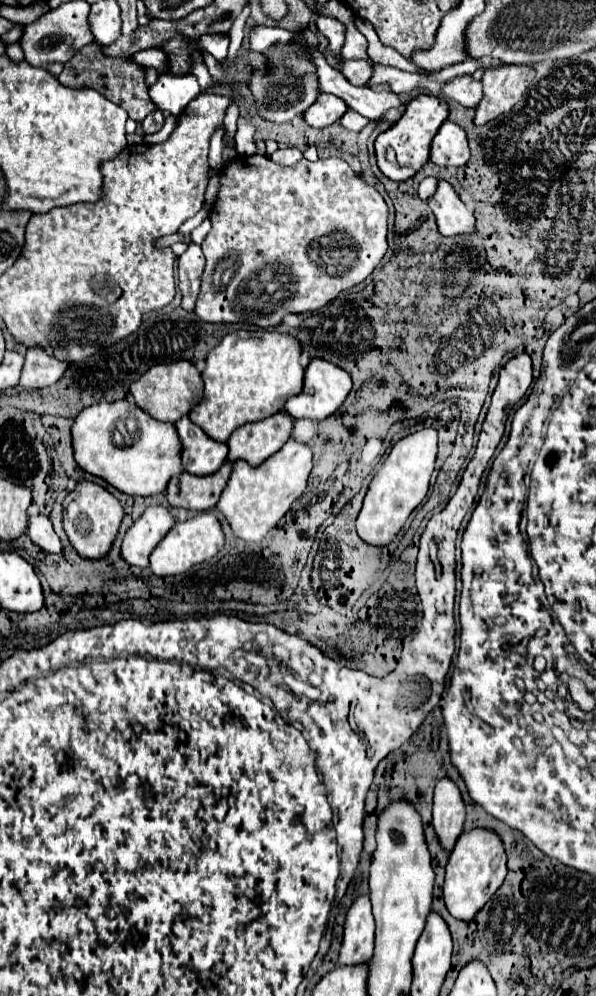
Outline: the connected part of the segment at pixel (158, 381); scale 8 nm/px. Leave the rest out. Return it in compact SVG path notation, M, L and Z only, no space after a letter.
M175 361L169 365L151 367L139 381L135 381L129 387L129 393L133 395L135 405L147 411L151 417L165 423L175 423L177 419L187 415L195 407L195 403L199 403L201 393L203 393L203 379L193 363Z

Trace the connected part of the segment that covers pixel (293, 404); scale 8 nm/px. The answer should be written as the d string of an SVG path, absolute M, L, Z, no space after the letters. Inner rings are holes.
M313 359L307 369L305 369L305 383L303 383L303 391L291 399L287 399L287 403L283 405L283 411L293 417L293 419L327 419L329 415L333 415L343 401L347 399L347 393L351 391L351 377L335 367L333 363L327 363L323 359ZM313 389L313 395L309 395L309 391Z

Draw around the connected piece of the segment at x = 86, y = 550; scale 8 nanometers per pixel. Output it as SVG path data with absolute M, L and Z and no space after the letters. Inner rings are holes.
M81 481L77 483L75 491L71 491L65 501L63 501L63 525L65 533L69 537L69 543L73 549L79 553L79 557L89 559L89 561L99 561L105 559L107 553L113 547L113 541L117 537L121 519L123 519L123 507L121 503L101 485Z

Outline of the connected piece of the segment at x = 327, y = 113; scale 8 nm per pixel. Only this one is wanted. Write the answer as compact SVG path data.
M321 93L317 97L317 101L303 113L305 121L311 125L311 127L327 127L331 123L335 123L337 119L341 119L341 115L347 111L347 105L335 97L335 95L329 95L329 93Z

